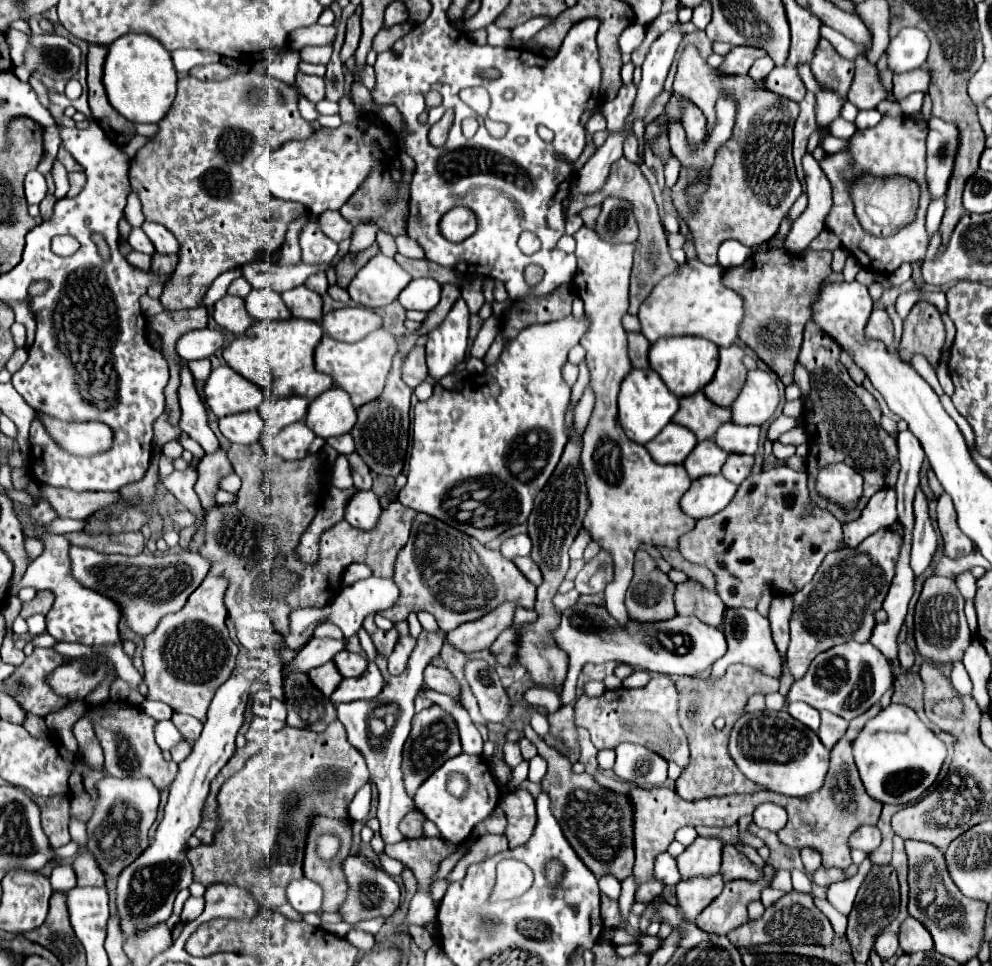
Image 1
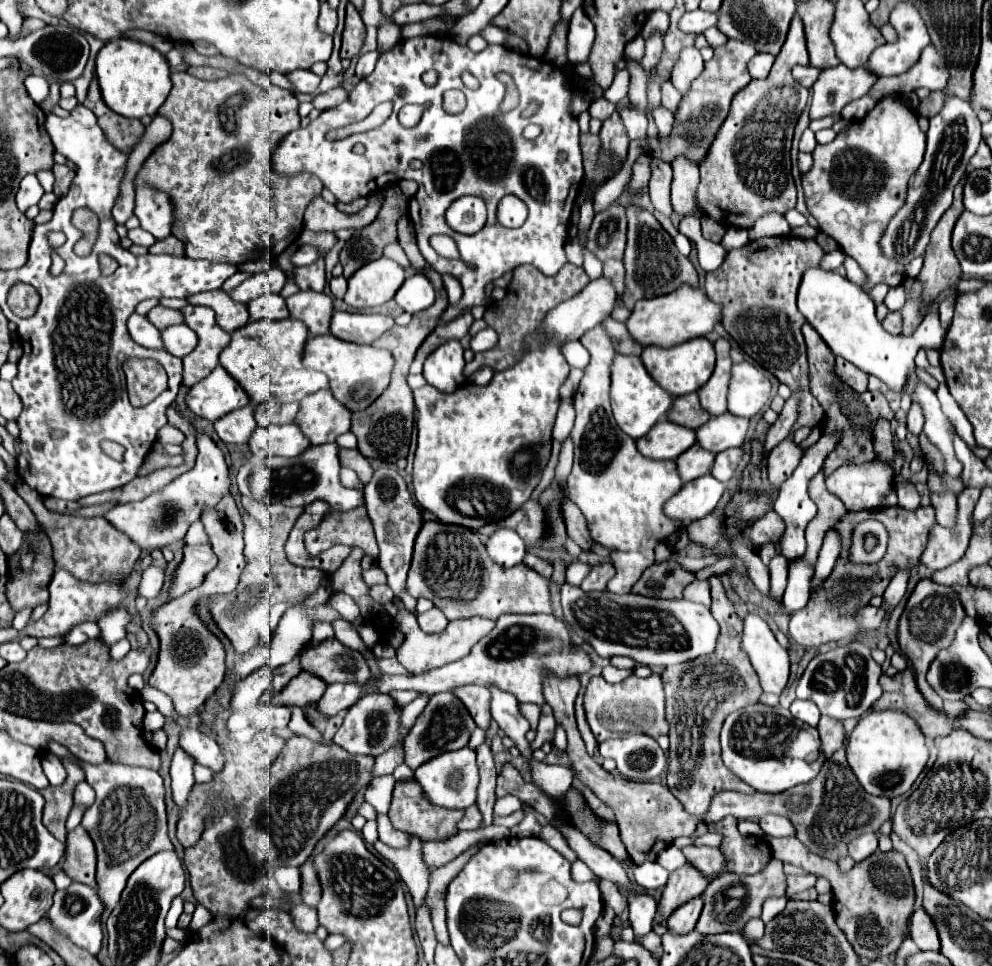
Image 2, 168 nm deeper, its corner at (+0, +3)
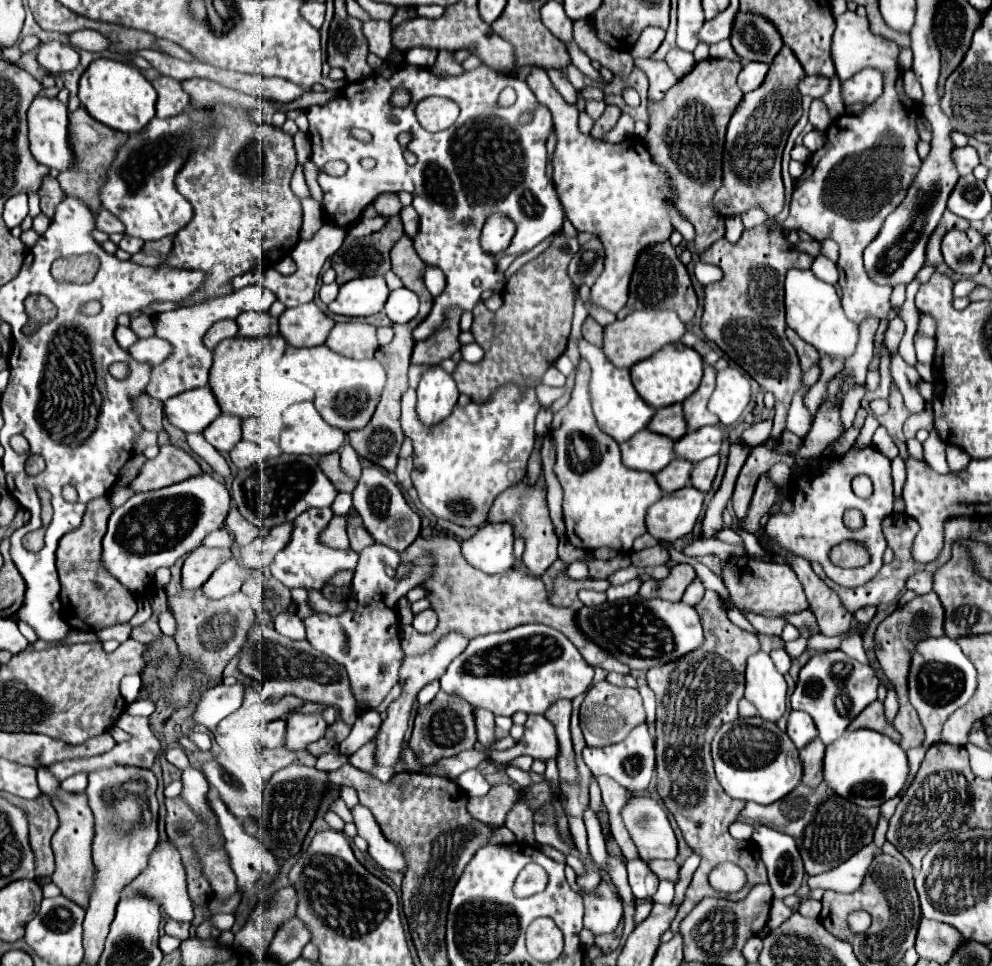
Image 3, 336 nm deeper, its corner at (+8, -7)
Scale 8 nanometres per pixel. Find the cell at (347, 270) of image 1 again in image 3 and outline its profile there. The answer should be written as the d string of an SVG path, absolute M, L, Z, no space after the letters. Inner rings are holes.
M390 218L388 224L374 234L362 236L362 238L350 238L346 236L344 244L338 248L338 252L332 256L332 268L336 270L336 282L346 284L354 278L362 276L384 276L390 270L390 250L392 246L404 236L404 228L400 218Z

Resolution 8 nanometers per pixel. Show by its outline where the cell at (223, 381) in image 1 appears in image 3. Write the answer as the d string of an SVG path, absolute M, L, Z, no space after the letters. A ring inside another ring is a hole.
M208 386L176 394L164 402L170 424L182 432L202 432L220 414L220 406Z

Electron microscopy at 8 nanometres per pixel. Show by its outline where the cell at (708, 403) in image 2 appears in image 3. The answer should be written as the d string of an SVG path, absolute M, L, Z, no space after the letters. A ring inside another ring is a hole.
M706 364L700 388L690 398L686 398L682 402L684 422L686 422L688 430L696 430L696 428L702 428L702 426L720 424L720 420L706 410L706 404L708 404L708 398L710 398L714 386L716 386L716 370L710 364Z

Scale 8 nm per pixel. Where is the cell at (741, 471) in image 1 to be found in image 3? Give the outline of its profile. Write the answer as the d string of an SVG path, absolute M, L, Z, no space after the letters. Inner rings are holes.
M710 456L710 458L702 460L702 462L696 462L694 468L692 468L692 474L690 474L692 486L698 488L700 492L708 492L710 486L712 486L712 480L716 476L718 462L720 462L718 456Z

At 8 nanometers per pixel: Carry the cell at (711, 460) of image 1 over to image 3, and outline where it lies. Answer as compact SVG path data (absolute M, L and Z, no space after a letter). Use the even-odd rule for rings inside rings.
M674 458L672 464L668 464L664 470L656 474L656 482L666 494L670 494L690 484L690 472L692 472L692 462L684 458Z

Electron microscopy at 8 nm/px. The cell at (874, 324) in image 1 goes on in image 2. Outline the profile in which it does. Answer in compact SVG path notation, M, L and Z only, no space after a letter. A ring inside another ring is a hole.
M888 312L886 318L882 320L882 326L884 326L886 332L890 332L894 336L900 334L902 332L902 318L900 318L900 314L898 312Z

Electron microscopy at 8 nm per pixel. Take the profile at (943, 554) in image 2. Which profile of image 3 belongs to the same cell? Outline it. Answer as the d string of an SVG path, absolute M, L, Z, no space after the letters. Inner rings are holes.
M924 572L914 574L912 578L908 578L906 588L908 588L908 590L912 590L912 592L916 592L918 596L928 594L928 592L932 590L932 574L924 574Z

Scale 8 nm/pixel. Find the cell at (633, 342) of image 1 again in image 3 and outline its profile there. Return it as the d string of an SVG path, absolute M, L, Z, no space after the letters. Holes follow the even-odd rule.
M586 316L586 320L584 320L584 324L582 324L582 336L590 342L590 344L594 344L594 346L602 346L602 336L604 336L604 328L594 320L594 318L590 318L590 316Z

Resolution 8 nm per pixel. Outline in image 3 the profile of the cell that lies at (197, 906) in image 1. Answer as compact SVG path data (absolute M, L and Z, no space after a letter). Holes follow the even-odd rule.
M158 840L154 852L148 858L148 866L130 884L124 886L124 890L120 892L120 900L128 898L133 891L152 897L170 918L174 918L178 922L192 922L194 919L194 908L190 898L188 898L184 866L180 862L178 850L172 846L170 840Z

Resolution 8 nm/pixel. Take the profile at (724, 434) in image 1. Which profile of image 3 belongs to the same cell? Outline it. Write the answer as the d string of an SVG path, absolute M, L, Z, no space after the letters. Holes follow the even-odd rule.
M704 426L700 430L684 434L684 438L680 438L674 444L674 448L676 448L678 458L684 458L688 462L700 462L708 456L718 454L720 444L722 444L722 428L720 426Z

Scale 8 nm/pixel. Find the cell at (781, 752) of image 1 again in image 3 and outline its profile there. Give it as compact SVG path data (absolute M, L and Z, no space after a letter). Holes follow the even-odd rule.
M760 716L738 718L736 722L720 726L712 740L712 758L718 782L732 798L772 804L800 784L802 766L796 746L778 724L762 720Z

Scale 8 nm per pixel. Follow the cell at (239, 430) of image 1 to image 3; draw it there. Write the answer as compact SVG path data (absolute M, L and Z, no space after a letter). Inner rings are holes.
M220 414L220 418L216 418L216 422L212 422L202 434L218 452L228 452L242 438L240 418L238 416Z

